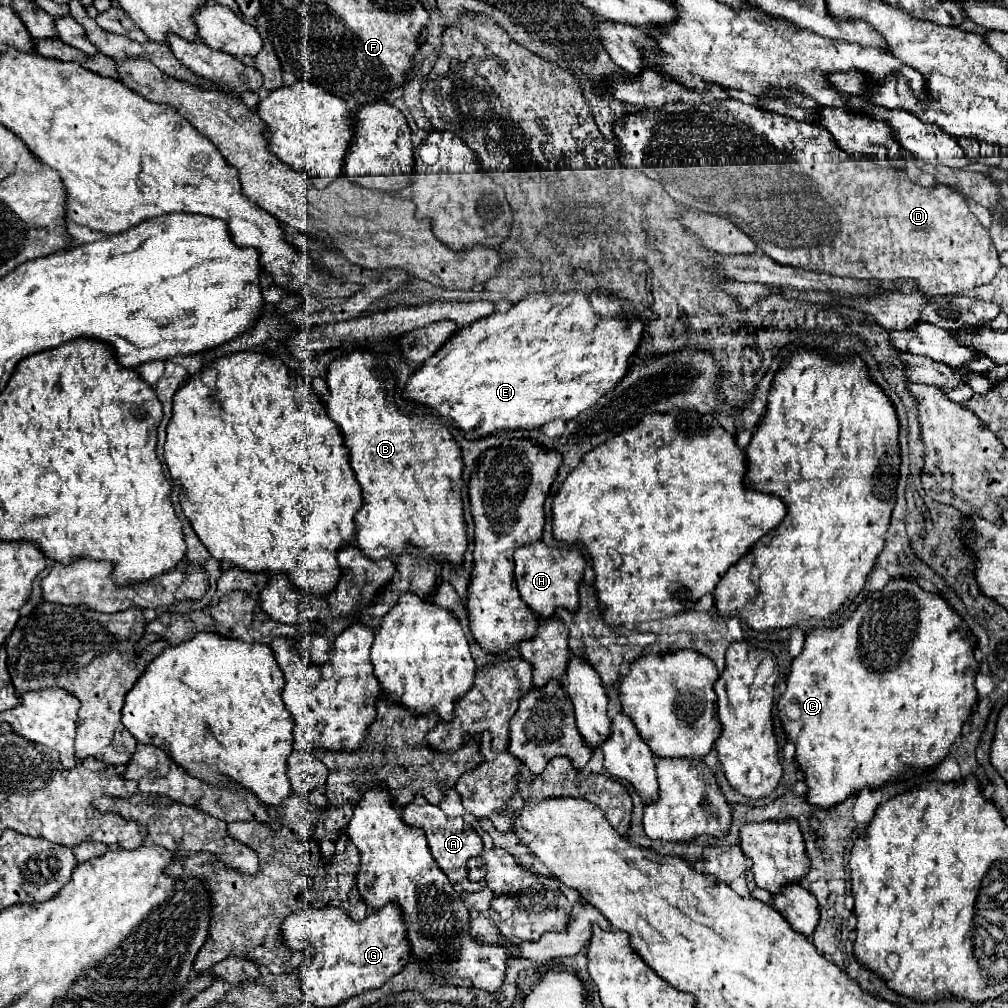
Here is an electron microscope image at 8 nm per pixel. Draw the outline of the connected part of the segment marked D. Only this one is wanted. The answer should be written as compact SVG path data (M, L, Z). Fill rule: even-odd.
M724 100L720 104L698 104L698 106L664 104L658 110L634 112L634 114L628 114L624 120L620 120L614 126L614 132L620 138L618 152L620 152L620 162L624 166L636 168L636 170L648 174L652 180L660 182L664 186L664 190L678 204L682 204L686 208L692 208L692 210L704 210L704 212L710 212L710 214L716 214L716 216L722 216L722 218L730 220L744 234L748 234L752 238L752 242L758 244L758 248L766 256L770 256L778 264L796 266L796 268L804 268L804 270L810 270L810 272L826 272L830 276L840 276L840 278L856 278L856 280L876 278L888 290L894 290L894 280L912 278L920 284L920 292L924 292L926 296L964 294L966 290L974 290L978 286L990 284L1000 270L998 252L996 252L996 248L990 240L988 230L970 212L970 208L968 208L966 200L960 196L960 192L952 190L946 184L936 184L932 188L924 188L920 184L910 182L906 172L876 166L868 158L854 158L852 160L852 158L844 156L844 152L840 148L836 148L836 142L832 140L832 136L826 134L826 130L816 126L816 124L804 124L804 122L798 122L790 116L780 116L780 114L774 114L774 112L768 112L768 110L762 110L762 108L756 108L756 106L742 104L738 100Z

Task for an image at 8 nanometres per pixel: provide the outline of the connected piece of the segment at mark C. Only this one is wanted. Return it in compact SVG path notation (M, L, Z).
M894 578L890 580L882 590L874 592L866 602L862 602L850 616L850 620L828 626L828 628L814 628L806 634L804 650L792 660L792 670L786 680L786 692L778 700L780 720L790 740L796 742L796 762L806 774L806 786L808 786L808 802L816 804L820 808L830 808L832 804L838 804L846 800L850 794L858 794L862 788L874 788L882 786L890 778L898 776L906 768L926 768L936 766L942 762L942 758L948 754L948 748L952 742L960 736L962 724L968 720L968 716L974 710L974 704L978 702L978 692L974 688L974 678L978 674L978 660L974 658L974 646L972 642L966 642L966 624L964 618L944 600L940 594L922 590L916 580L912 578Z

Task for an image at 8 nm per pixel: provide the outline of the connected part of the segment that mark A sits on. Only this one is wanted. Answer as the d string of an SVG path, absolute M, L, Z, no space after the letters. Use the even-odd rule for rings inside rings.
M416 796L410 804L404 806L402 820L408 826L416 826L416 828L424 830L434 860L438 862L440 870L450 878L452 884L460 884L464 878L468 878L466 862L472 856L478 856L482 852L482 838L480 838L480 834L476 830L468 828L462 818L448 818L438 806L428 804L428 800L424 800L422 796Z

